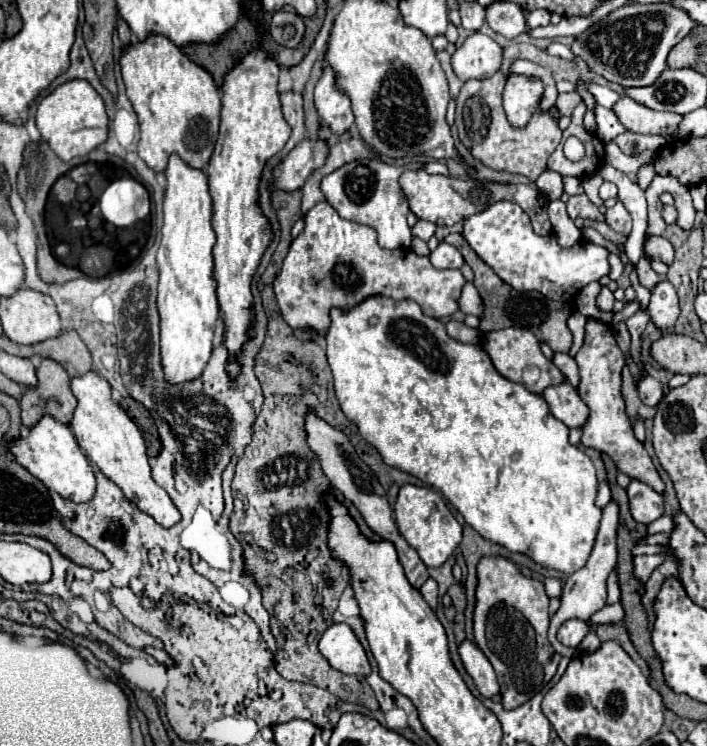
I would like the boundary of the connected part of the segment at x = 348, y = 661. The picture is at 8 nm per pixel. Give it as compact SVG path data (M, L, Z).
M332 624L320 638L320 652L332 668L344 674L368 676L370 664L366 652L348 624Z

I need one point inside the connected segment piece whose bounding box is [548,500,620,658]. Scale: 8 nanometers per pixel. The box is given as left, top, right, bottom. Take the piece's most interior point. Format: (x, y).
(584, 593)

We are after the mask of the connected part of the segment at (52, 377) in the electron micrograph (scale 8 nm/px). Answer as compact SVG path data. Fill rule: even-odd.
M44 358L36 374L38 386L26 390L20 400L22 424L32 428L42 416L52 416L62 424L70 424L76 410L76 398L70 392L68 372L58 362Z

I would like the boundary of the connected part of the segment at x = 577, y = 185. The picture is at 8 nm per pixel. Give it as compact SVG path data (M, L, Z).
M564 176L564 192L570 196L570 194L584 194L584 188L582 188L582 182L578 178L572 178L572 176Z

